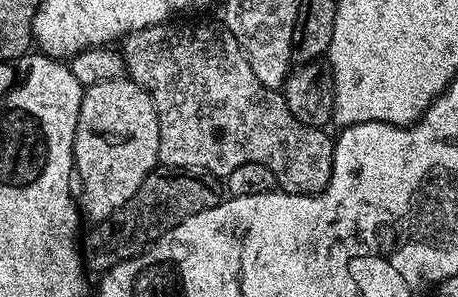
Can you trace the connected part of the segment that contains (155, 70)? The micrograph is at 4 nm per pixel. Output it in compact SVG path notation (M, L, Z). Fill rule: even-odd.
M165 23L162 25L151 25L145 29L139 29L129 33L123 38L124 53L122 60L127 76L138 87L142 87L154 99L154 111L158 111L158 155L160 156L159 164L169 165L172 171L199 171L204 175L211 175L213 178L227 179L230 171L234 167L242 167L242 163L262 163L262 167L270 167L274 171L274 179L277 186L285 194L289 193L310 193L318 195L328 186L328 180L332 174L332 147L333 138L327 137L324 129L315 129L290 115L290 107L286 107L286 99L283 92L279 89L271 89L262 83L258 83L258 75L254 75L254 67L246 59L243 47L234 39L234 35L223 24L216 25L176 25L177 23Z

